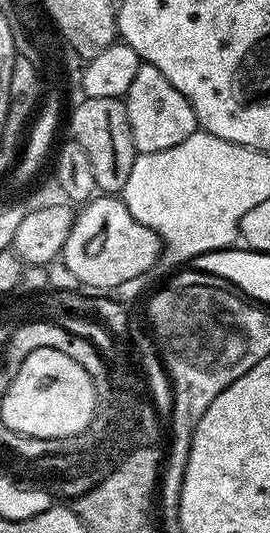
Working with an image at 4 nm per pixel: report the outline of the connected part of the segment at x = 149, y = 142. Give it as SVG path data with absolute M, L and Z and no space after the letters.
M142 62L139 73L135 73L135 81L131 81L131 89L127 89L123 97L123 102L131 125L131 137L140 154L171 149L187 141L187 137L199 130L195 109L191 109L187 97L183 97L183 93L179 93L179 89L175 89L175 85L171 85L171 81L167 81L167 77L163 77L163 73L159 73L159 69L155 69L155 65L150 63Z

